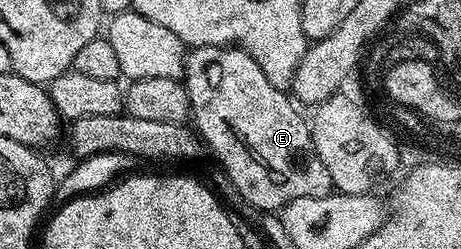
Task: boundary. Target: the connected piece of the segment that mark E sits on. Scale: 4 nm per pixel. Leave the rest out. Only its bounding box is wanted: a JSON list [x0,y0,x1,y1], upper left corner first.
[185,46,332,214]

